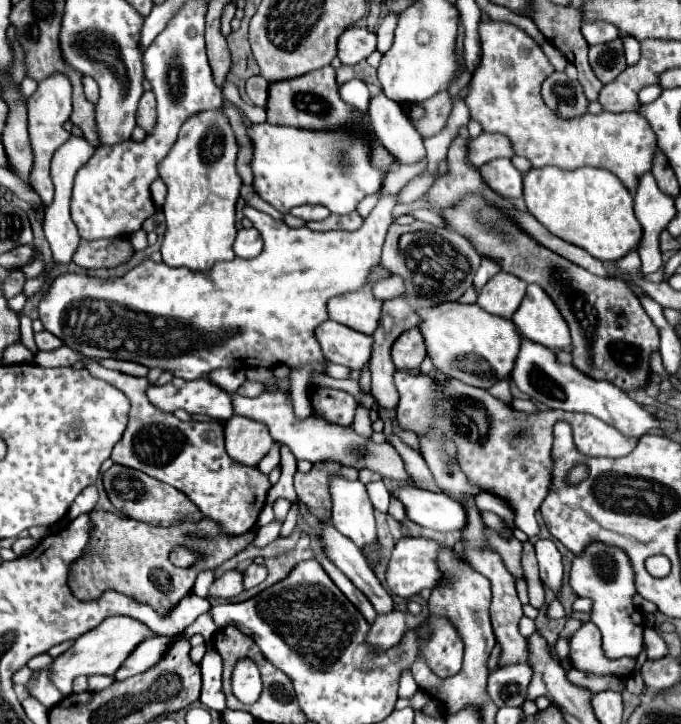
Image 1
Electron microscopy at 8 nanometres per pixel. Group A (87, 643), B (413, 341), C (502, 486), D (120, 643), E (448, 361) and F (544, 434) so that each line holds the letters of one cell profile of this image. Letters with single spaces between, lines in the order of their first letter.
A D
B
C F
E

